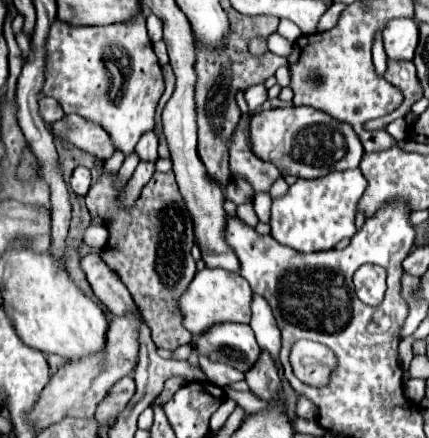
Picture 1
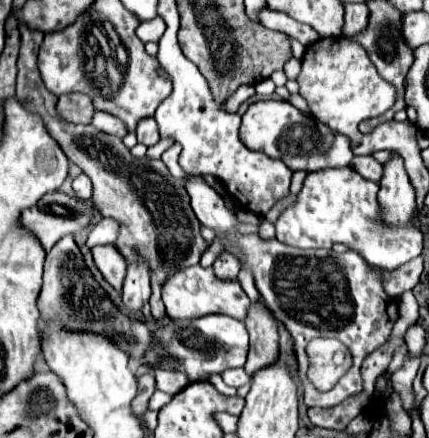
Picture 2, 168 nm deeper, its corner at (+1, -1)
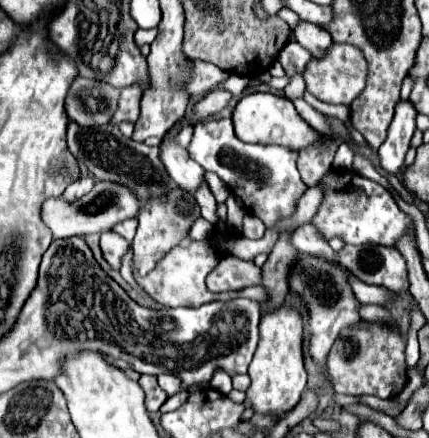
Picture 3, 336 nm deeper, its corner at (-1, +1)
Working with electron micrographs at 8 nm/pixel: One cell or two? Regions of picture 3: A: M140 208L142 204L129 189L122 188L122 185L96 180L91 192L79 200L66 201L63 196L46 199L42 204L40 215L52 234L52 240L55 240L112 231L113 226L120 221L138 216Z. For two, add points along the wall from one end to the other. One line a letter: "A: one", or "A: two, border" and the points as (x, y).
A: one

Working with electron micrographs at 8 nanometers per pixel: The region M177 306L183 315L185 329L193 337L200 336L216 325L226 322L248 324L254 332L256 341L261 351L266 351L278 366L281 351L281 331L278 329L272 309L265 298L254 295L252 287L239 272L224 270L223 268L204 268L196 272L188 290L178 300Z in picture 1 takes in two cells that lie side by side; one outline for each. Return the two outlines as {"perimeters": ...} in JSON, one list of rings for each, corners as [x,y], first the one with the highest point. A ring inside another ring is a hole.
{"perimeters":[[[[204,268],[196,272],[188,290],[178,300],[177,306],[183,315],[185,329],[188,329],[193,337],[200,336],[216,325],[226,322],[250,325],[251,302],[254,296],[252,287],[245,278],[240,277],[239,272],[224,270],[223,268]]],[[[254,295],[251,302],[250,328],[254,332],[261,351],[266,351],[278,366],[281,351],[281,331],[278,329],[272,309],[265,298]]]]}

